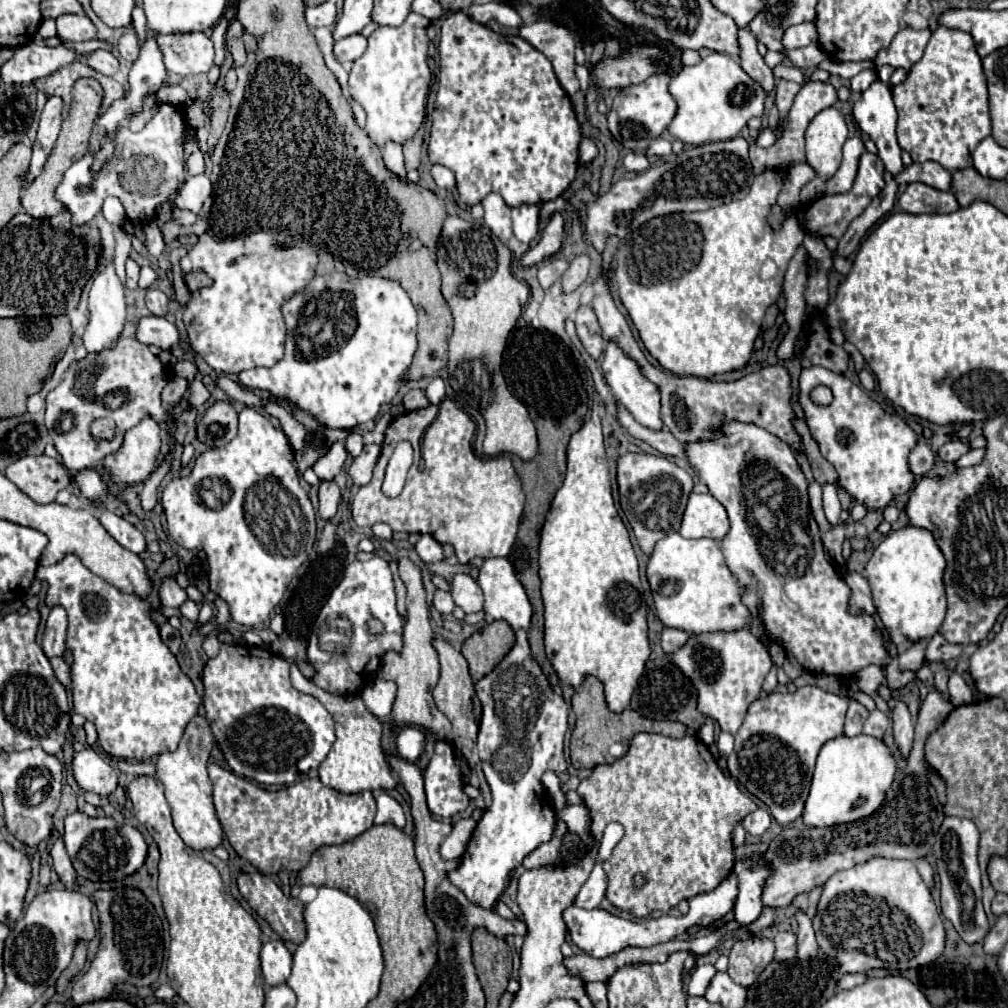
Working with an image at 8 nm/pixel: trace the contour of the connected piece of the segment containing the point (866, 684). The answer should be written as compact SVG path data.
M869 665L869 667L865 667L863 671L859 671L857 675L855 675L855 683L857 683L857 687L863 691L863 693L867 693L871 699L875 699L875 703L877 703L877 707L881 709L881 711L887 711L889 707L887 707L887 703L877 695L877 691L879 691L879 687L881 687L881 683L883 683L883 669L881 667L877 667L877 665Z

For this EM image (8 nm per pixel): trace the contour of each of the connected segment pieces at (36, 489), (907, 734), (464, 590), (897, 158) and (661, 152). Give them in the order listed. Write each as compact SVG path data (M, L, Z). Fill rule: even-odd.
M47 455L15 461L5 469L5 477L37 503L51 503L61 489L69 487L67 469Z
M891 699L889 707L893 711L893 739L895 739L895 745L899 747L903 759L907 759L911 749L913 749L913 721L911 721L911 715L909 715L907 705L903 701Z
M467 573L455 575L451 583L451 595L465 613L477 613L483 609L483 591Z
M875 79L871 83L871 87L867 91L861 93L859 101L855 103L853 107L853 117L859 125L859 129L863 133L867 133L871 137L871 141L877 145L879 149L879 157L883 159L885 163L885 169L891 173L891 175L897 175L901 169L903 169L903 163L901 163L901 147L897 145L897 137L895 137L895 123L897 123L897 109L893 105L893 99L891 99L891 87L887 83L883 83L881 79Z
M659 137L659 139L653 139L653 141L649 143L645 155L647 155L647 157L649 157L649 155L667 157L667 155L671 155L671 143L669 143L667 139L661 139L661 137Z

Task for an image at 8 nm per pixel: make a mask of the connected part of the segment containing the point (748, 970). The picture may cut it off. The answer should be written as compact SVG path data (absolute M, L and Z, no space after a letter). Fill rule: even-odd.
M753 937L747 941L737 941L729 953L729 977L741 985L749 987L761 975L761 971L773 961L775 945L767 937Z

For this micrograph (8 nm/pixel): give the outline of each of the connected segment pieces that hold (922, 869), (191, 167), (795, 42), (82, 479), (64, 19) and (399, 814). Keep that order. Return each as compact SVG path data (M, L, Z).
M919 857L919 859L915 861L915 865L917 865L919 875L923 877L923 881L925 881L927 885L931 885L931 883L933 883L933 869L931 869L931 865L929 865L923 857Z
M193 151L191 157L187 159L187 173L189 175L199 175L205 171L205 163L203 163L203 153L201 151Z
M801 23L801 25L793 25L785 31L783 45L789 49L795 49L795 47L805 47L805 45L817 43L817 39L819 39L819 35L815 29L815 23Z
M83 469L75 475L75 481L79 485L79 489L83 491L83 495L87 495L87 499L101 499L107 491L107 479L103 477L103 473L95 471L95 469Z
M67 13L57 17L57 35L65 41L91 41L95 39L95 25L87 15Z
M381 793L377 797L377 815L375 815L375 825L381 823L393 823L395 827L403 829L405 827L405 813L399 801L395 801L391 795Z

